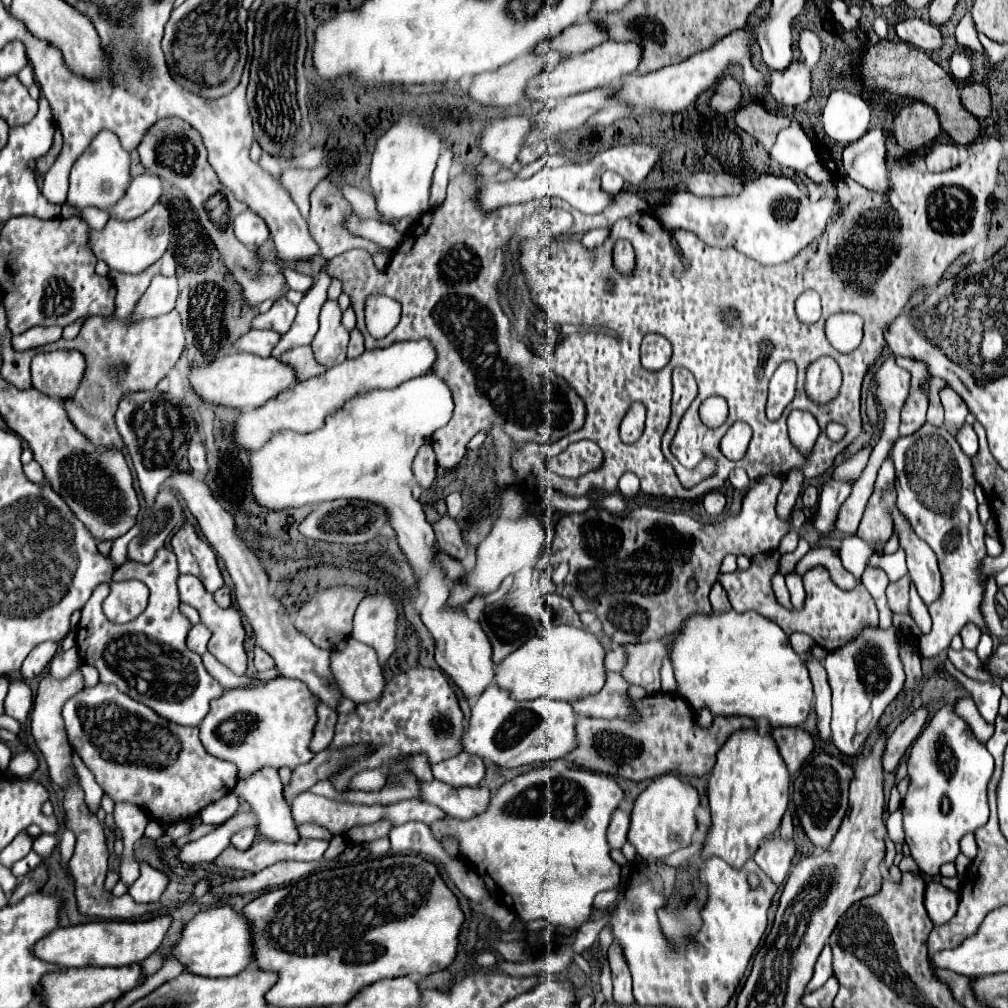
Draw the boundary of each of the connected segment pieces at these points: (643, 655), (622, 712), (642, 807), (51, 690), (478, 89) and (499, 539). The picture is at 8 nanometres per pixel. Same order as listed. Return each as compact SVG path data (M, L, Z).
M648 641L648 643L628 643L624 645L626 665L620 675L632 683L644 687L648 693L660 691L660 661L668 657L666 641Z
M606 673L606 683L604 687L588 697L582 697L572 703L574 713L578 717L602 717L602 719L612 719L612 717L630 717L632 715L632 699L628 697L628 685L620 681L618 673Z
M664 775L662 789L660 789L658 781L660 779L656 779L636 797L630 813L630 829L628 829L628 843L632 843L636 847L636 853L648 863L664 859L670 853L678 851L680 847L690 845L692 833L696 831L694 811L700 805L698 791L690 783L684 783L672 775Z
M74 671L70 677L66 677L64 681L56 681L50 675L46 675L38 687L32 711L30 711L30 725L32 725L32 735L36 739L36 745L40 749L40 753L44 755L48 769L50 769L50 777L54 783L58 783L60 787L64 787L64 781L76 781L76 773L72 769L72 761L70 761L70 745L68 745L68 737L66 737L66 729L64 729L64 719L62 719L62 705L68 697L76 695L80 689L84 689L82 683L82 675L80 671Z
M528 53L496 71L476 75L466 93L480 105L512 107L516 101L524 99L524 85L528 83L528 77L534 77L534 73L540 73L544 65L554 65L560 59L564 59L560 53Z
M528 515L526 519L520 521L504 521L498 519L492 527L492 531L484 537L484 541L478 543L476 547L476 565L472 567L470 573L466 573L460 581L450 585L450 597L448 597L448 607L464 607L470 599L474 597L484 597L492 591L496 591L502 583L504 577L520 571L526 565L536 565L540 549L546 541L544 527L536 515Z

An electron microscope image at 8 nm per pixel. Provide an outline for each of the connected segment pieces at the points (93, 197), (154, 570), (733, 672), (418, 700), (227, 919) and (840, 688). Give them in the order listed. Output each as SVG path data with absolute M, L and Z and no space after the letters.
M102 131L94 137L92 145L72 165L66 203L76 209L86 209L86 207L108 209L108 205L114 205L124 195L128 181L130 181L130 153L122 149L114 133Z
M160 549L156 559L148 565L136 565L134 561L120 565L112 575L112 581L138 579L146 583L150 589L148 607L132 623L110 623L102 613L102 601L106 599L110 585L98 585L82 609L76 647L80 659L98 669L102 683L116 685L122 693L144 703L154 713L160 713L166 721L182 727L198 727L210 709L210 701L218 699L224 691L204 669L200 655L186 647L186 635L192 623L178 611L178 575L176 555L170 549Z
M730 609L688 617L670 643L670 663L676 677L676 695L682 697L694 713L706 707L712 715L766 719L770 727L798 727L806 721L812 709L814 691L804 659L792 649L786 633L782 633L774 621L756 611L736 613Z
M414 667L408 669L386 683L384 695L378 701L360 703L356 711L348 715L338 715L336 735L330 747L354 745L356 741L372 741L372 745L384 745L384 749L376 749L368 761L360 761L356 769L344 769L332 777L332 785L336 791L348 791L348 781L360 769L374 769L386 765L396 755L414 755L426 753L430 765L440 763L454 753L460 751L460 733L464 731L464 715L460 711L454 689L450 687L446 675L440 669Z
M230 905L210 907L200 911L194 919L190 919L180 933L180 939L174 947L164 951L164 959L174 957L184 965L184 971L200 975L200 977L230 977L238 975L254 961L252 953L252 937L248 929L248 921L244 921L242 913L236 913Z
M864 627L858 637L828 653L824 661L832 689L832 741L844 755L856 755L860 751L888 703L904 687L906 675L900 661L900 635L896 627Z

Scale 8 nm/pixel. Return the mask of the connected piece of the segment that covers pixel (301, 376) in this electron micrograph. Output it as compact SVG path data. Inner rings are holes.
M300 346L288 350L281 355L280 361L284 361L288 367L294 369L298 383L324 371L324 369L320 369L320 365L316 365L316 359L312 357L310 346Z

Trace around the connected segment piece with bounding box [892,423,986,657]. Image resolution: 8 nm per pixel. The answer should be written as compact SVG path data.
M926 423L914 435L900 437L894 445L892 459L896 467L898 509L910 519L918 537L932 547L942 573L942 595L928 607L934 621L932 631L922 635L918 643L922 657L936 657L948 649L952 637L960 633L965 624L972 622L980 629L986 629L980 613L984 583L978 579L978 563L986 553L986 531L976 513L976 481L970 457L964 455L944 425L934 427L932 423Z

